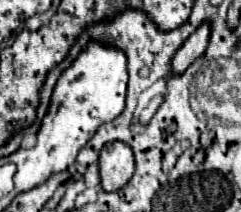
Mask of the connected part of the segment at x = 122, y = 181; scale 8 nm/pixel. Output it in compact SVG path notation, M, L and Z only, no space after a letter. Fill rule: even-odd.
M106 143L100 151L100 179L104 191L122 189L134 173L134 153L132 149L122 143Z

